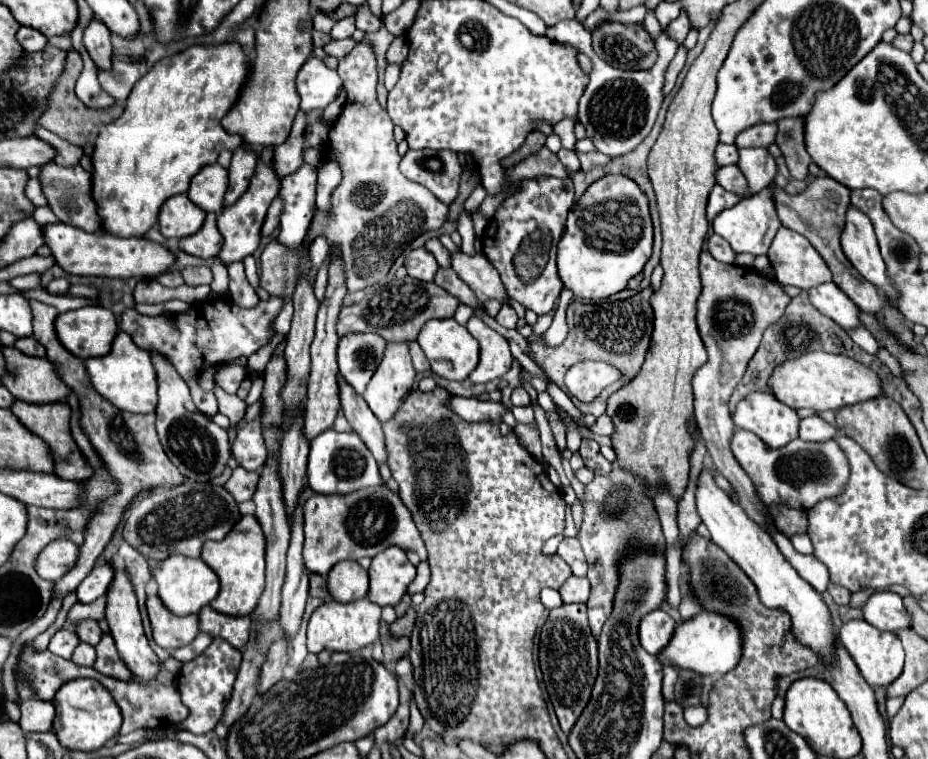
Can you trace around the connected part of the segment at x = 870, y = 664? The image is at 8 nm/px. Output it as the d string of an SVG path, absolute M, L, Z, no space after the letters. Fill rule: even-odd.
M864 619L860 621L848 621L840 629L840 641L856 661L862 677L872 687L888 687L900 673L904 665L904 649L896 633L878 631L876 627L868 625Z

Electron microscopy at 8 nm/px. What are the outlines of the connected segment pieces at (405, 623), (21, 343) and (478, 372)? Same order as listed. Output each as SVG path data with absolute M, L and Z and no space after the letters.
M408 611L406 617L396 619L396 621L390 625L390 635L396 637L396 639L398 639L398 637L410 637L412 627L414 627L414 611Z
M32 337L16 339L14 347L20 349L22 353L26 353L26 355L32 355L32 357L44 357L44 355L46 355L44 347L40 347L40 343L36 343L36 339L32 339Z
M472 317L466 329L480 343L480 363L470 373L470 381L488 383L492 379L500 379L512 367L512 355L506 337L490 329L480 317Z

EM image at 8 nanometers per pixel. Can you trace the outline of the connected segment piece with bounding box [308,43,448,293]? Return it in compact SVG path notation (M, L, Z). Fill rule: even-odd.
M358 43L350 55L338 61L338 75L344 81L348 99L340 119L330 129L322 155L334 149L344 177L332 193L330 217L324 211L316 211L308 239L326 235L330 245L342 251L348 291L354 293L380 283L404 247L420 233L442 227L448 205L438 201L426 187L406 179L398 169L400 155L394 141L394 123L376 101L378 73L372 47Z

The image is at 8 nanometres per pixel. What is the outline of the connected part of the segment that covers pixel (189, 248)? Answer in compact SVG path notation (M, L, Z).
M208 213L204 225L200 227L200 231L196 231L190 237L180 239L178 247L184 253L200 257L200 259L216 257L220 247L222 247L222 235L220 235L220 231L216 227L216 213Z

